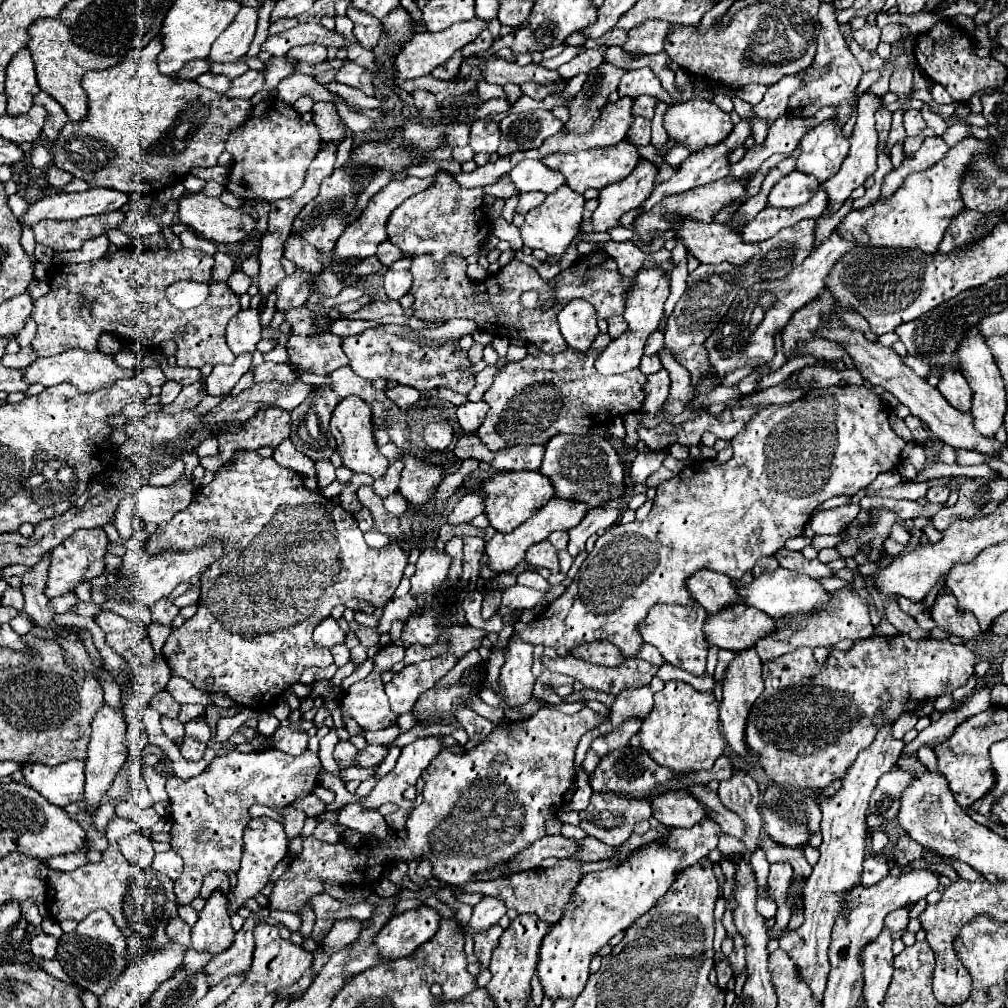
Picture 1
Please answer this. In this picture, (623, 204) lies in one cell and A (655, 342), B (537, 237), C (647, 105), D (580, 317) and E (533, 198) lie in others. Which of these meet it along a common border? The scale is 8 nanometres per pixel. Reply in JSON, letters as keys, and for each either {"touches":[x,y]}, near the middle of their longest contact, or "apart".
{"A":"apart","B":{"touches":[578,228]},"C":"apart","D":"apart","E":"apart"}

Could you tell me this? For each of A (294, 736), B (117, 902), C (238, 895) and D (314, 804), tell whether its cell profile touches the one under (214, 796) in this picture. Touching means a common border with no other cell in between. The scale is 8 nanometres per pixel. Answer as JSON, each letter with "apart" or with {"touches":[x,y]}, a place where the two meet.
{"A":{"touches":[286,752]},"B":{"touches":[175,900]},"C":{"touches":[242,844]},"D":{"touches":[301,809]}}

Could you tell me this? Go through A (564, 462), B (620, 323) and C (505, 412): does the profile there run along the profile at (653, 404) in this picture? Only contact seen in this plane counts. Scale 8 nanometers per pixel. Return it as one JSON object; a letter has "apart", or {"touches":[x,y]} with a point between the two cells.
{"A":"apart","B":"apart","C":{"touches":[643,392]}}

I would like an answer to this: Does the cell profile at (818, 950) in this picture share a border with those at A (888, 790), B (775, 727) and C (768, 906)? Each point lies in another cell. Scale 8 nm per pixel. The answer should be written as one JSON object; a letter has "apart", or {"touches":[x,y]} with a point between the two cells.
{"A":{"touches":[870,798]},"B":{"touches":[873,737]},"C":"apart"}

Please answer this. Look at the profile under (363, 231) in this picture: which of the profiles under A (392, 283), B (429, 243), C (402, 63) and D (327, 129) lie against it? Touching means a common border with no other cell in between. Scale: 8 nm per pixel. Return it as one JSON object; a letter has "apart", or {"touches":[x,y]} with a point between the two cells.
{"A":"apart","B":{"touches":[403,202]},"C":"apart","D":"apart"}

